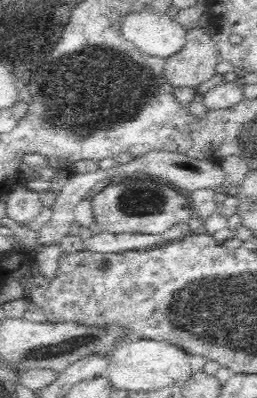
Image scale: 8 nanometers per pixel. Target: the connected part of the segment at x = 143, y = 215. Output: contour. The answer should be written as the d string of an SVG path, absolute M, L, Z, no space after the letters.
M124 176L89 198L93 221L110 233L145 233L156 235L193 216L189 199L180 195L174 186L166 185L152 176Z

